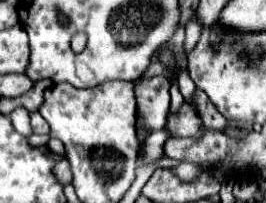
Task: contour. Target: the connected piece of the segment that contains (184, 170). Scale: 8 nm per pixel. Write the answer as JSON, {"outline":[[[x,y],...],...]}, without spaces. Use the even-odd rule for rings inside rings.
{"outline":[[[182,163],[180,167],[176,167],[176,169],[172,169],[172,171],[178,173],[178,177],[184,179],[184,181],[192,181],[192,179],[196,179],[196,175],[202,173],[200,167],[198,167],[198,165],[192,165],[192,163]]]}

